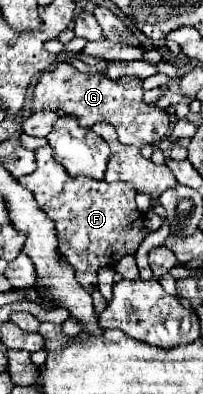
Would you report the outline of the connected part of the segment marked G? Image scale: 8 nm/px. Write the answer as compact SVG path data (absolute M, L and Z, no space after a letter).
M58 62L58 66L52 72L44 72L34 86L32 94L32 114L42 110L56 110L66 112L78 118L82 126L92 126L96 122L110 122L116 126L118 140L122 144L142 146L158 142L168 134L168 114L166 110L152 106L146 106L142 102L142 82L134 76L122 76L118 82L112 82L106 74L82 74L68 62Z

